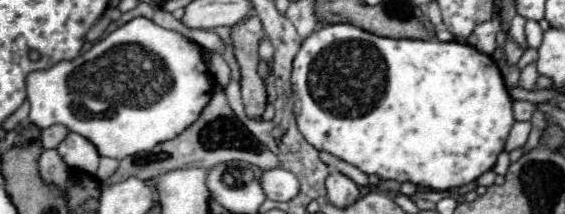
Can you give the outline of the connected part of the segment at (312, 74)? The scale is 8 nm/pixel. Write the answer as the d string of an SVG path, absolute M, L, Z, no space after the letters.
M329 24L329 26L323 26L319 32L311 34L303 42L303 46L293 62L291 88L293 88L293 100L295 100L293 112L297 116L297 126L311 146L315 146L317 150L325 150L325 152L357 166L365 174L377 174L385 180L413 182L417 186L425 186L425 188L433 188L433 190L451 190L451 188L465 186L465 184L477 180L489 168L493 168L499 152L505 148L505 140L507 140L509 130L515 124L513 100L505 88L505 82L503 82L503 76L501 76L497 62L491 56L479 52L477 48L463 44L463 42L455 42L455 40L451 40L451 42L393 40L393 38L375 36L375 34L365 32L365 30L351 26L351 24Z

